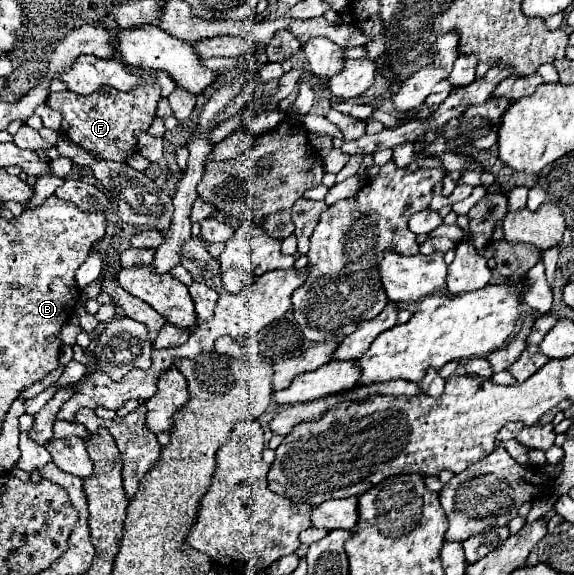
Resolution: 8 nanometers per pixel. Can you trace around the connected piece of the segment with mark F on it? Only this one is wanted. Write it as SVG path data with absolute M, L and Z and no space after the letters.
M143 82L133 92L119 92L108 86L87 96L79 96L77 92L51 92L47 106L61 112L61 134L65 138L83 146L99 160L125 162L131 154L139 152L135 132L145 132L151 126L159 98L159 86L153 82Z

